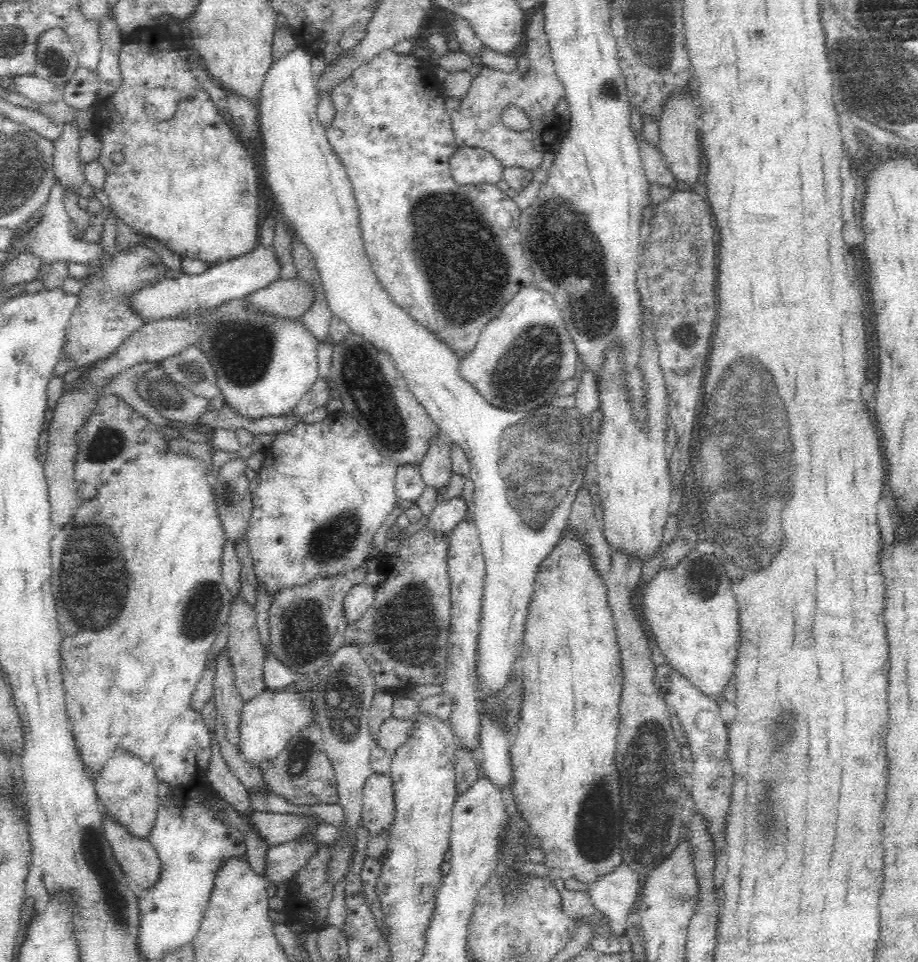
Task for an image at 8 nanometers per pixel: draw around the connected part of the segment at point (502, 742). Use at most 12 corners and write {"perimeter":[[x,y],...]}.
{"perimeter":[[482,713],[481,775],[509,790],[506,731]]}

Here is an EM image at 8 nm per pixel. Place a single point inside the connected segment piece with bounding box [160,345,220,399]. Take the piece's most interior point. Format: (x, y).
(191, 369)

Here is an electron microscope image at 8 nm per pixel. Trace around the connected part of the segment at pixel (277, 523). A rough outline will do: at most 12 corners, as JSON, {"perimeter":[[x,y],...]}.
{"perimeter":[[350,412],[276,433],[247,543],[270,594],[370,559],[400,464]]}

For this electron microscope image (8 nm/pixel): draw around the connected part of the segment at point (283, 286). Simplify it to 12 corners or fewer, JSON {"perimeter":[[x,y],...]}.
{"perimeter":[[301,277],[278,279],[249,295],[255,308],[301,317],[316,287]]}

